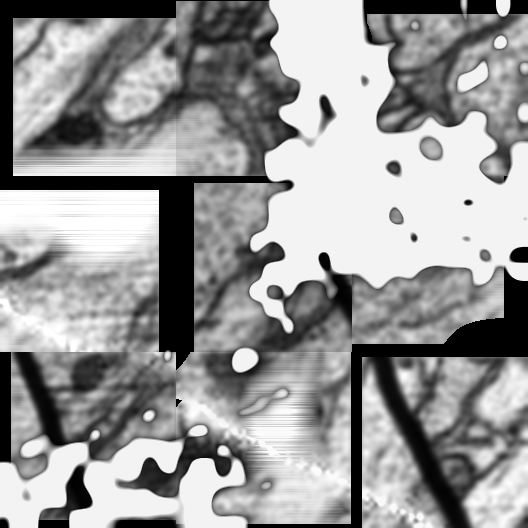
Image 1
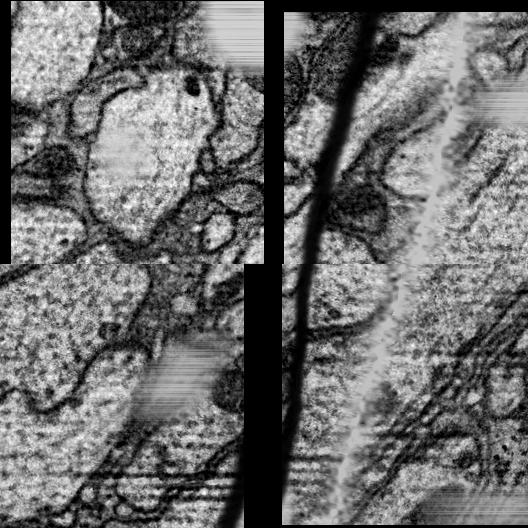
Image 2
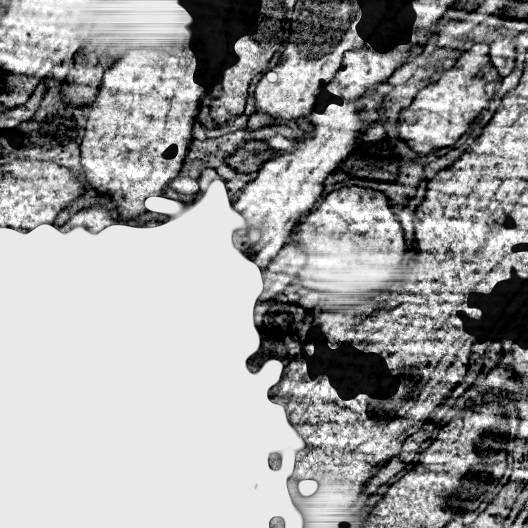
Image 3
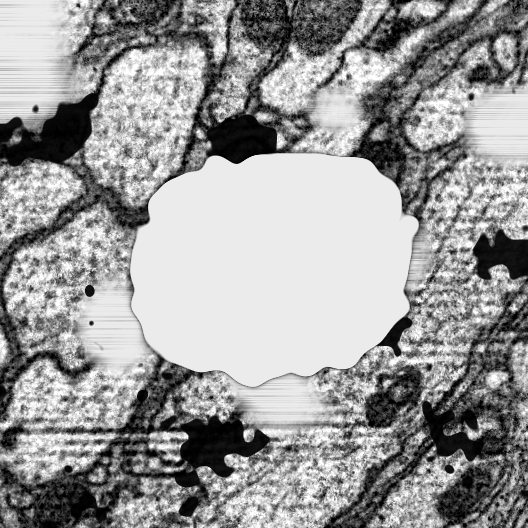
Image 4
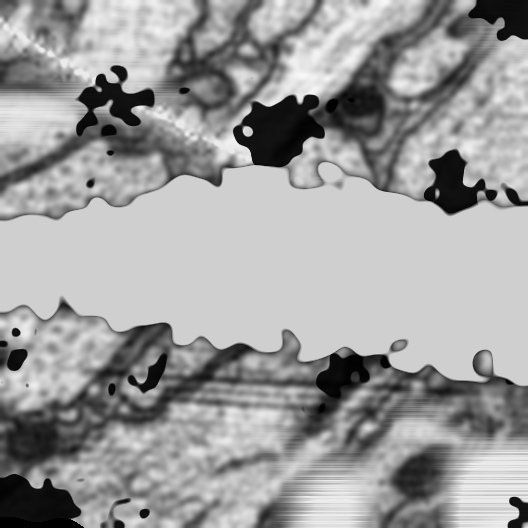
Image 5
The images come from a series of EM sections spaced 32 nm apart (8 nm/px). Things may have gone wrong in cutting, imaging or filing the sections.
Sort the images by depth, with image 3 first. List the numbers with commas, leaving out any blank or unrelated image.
3, 4, 1, 2, 5

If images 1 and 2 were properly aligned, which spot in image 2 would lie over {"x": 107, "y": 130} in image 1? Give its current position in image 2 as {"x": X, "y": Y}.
{"x": 390, "y": 203}

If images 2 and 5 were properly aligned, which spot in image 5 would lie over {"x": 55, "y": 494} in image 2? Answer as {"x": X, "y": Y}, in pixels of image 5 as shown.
{"x": 63, "y": 389}

